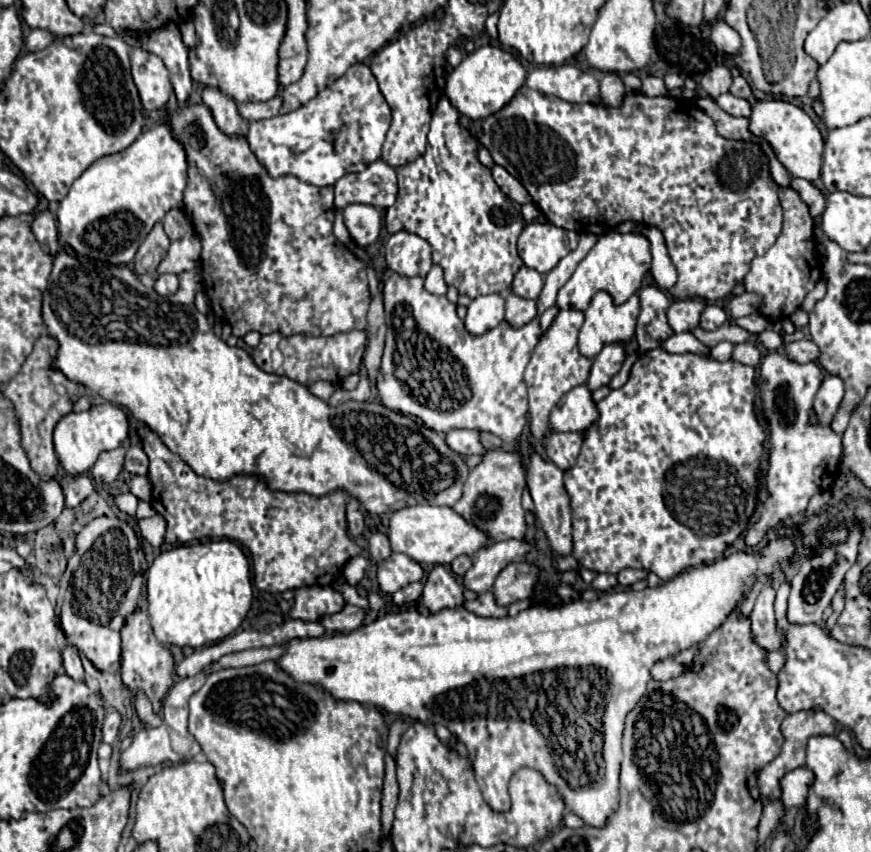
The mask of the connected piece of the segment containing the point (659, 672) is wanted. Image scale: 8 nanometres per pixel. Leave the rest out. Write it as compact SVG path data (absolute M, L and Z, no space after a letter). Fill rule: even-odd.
M674 659L660 661L660 663L656 663L654 669L652 669L652 677L658 679L658 681L666 681L666 679L678 677L680 673L684 673L684 667L682 667L680 663L676 663Z

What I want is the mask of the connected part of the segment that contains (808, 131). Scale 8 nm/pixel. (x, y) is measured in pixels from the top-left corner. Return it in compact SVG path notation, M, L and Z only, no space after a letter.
M764 99L752 107L750 115L750 131L768 143L776 159L790 171L794 177L802 177L806 181L816 181L820 177L820 163L824 151L824 139L814 125L814 121L796 105L782 101L782 99Z

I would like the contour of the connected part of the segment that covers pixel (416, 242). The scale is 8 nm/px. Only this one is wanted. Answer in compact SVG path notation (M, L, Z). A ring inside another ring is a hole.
M400 231L386 243L388 269L404 277L426 277L432 269L432 247L422 237Z

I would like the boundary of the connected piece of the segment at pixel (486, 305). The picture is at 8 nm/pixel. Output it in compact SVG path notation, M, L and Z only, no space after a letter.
M494 293L494 295L480 295L470 303L464 325L468 333L484 335L488 329L500 325L500 321L504 321L504 299L502 295Z

